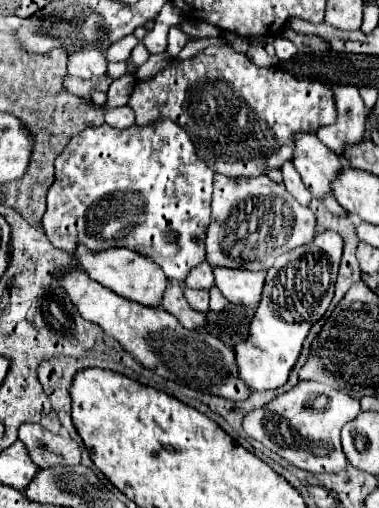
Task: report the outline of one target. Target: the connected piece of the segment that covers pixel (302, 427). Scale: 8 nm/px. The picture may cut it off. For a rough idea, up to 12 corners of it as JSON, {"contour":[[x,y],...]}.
{"contour":[[299,382],[243,430],[307,472],[347,466],[339,432],[359,400]]}

